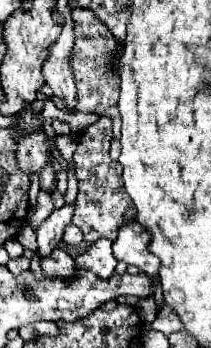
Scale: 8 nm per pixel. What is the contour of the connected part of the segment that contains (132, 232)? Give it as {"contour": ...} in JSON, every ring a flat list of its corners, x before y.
{"contour":[[128,219,118,229,118,239,112,243,114,257,118,261,124,261,126,265,136,265,148,275,156,275,160,261,148,251,148,241,150,235,146,233,146,229,140,223]]}

